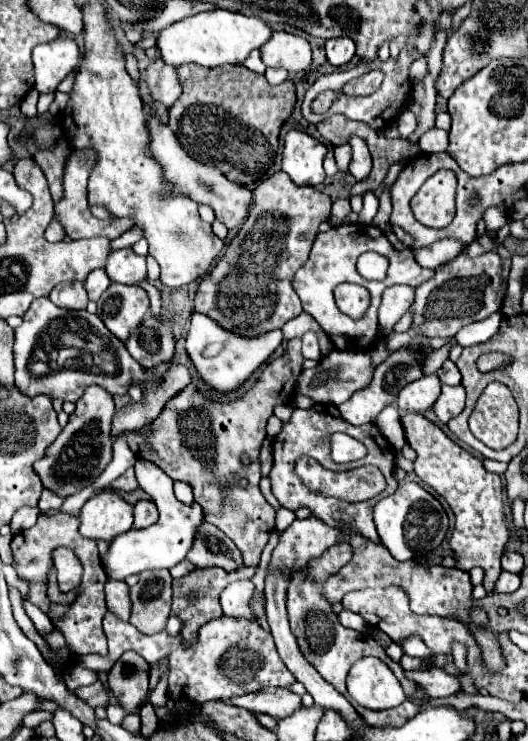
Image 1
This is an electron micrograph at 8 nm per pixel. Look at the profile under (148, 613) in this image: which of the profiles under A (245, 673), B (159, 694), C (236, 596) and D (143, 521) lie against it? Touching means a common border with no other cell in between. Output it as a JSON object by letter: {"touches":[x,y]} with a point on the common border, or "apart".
{"A":{"touches":[144,633]},"B":"apart","C":"apart","D":"apart"}

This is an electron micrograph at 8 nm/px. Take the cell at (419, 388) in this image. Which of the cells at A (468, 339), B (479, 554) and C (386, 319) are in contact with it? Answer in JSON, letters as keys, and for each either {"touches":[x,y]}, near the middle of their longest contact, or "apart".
{"A":"apart","B":{"touches":[412,412]},"C":"apart"}

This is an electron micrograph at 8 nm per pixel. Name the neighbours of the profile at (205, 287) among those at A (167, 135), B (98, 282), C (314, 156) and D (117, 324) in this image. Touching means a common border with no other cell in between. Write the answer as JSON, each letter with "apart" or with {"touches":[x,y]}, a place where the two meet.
{"A":{"touches":[250,197]},"B":"apart","C":{"touches":[295,182]},"D":"apart"}

